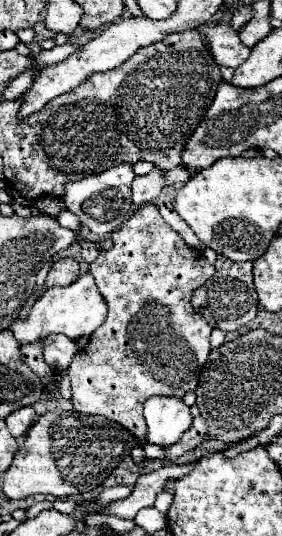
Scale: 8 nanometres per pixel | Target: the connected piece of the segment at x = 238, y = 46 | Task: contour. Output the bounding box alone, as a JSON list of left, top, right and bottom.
[198,24,250,68]

